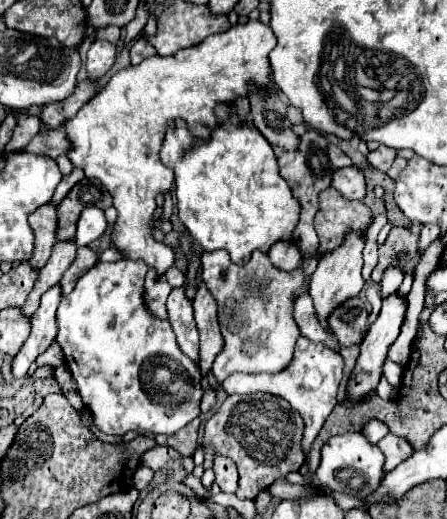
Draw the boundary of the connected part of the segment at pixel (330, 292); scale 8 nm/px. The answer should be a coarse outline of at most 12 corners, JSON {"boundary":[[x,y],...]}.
{"boundary":[[347,230],[311,276],[309,296],[321,326],[365,284],[365,238]]}

